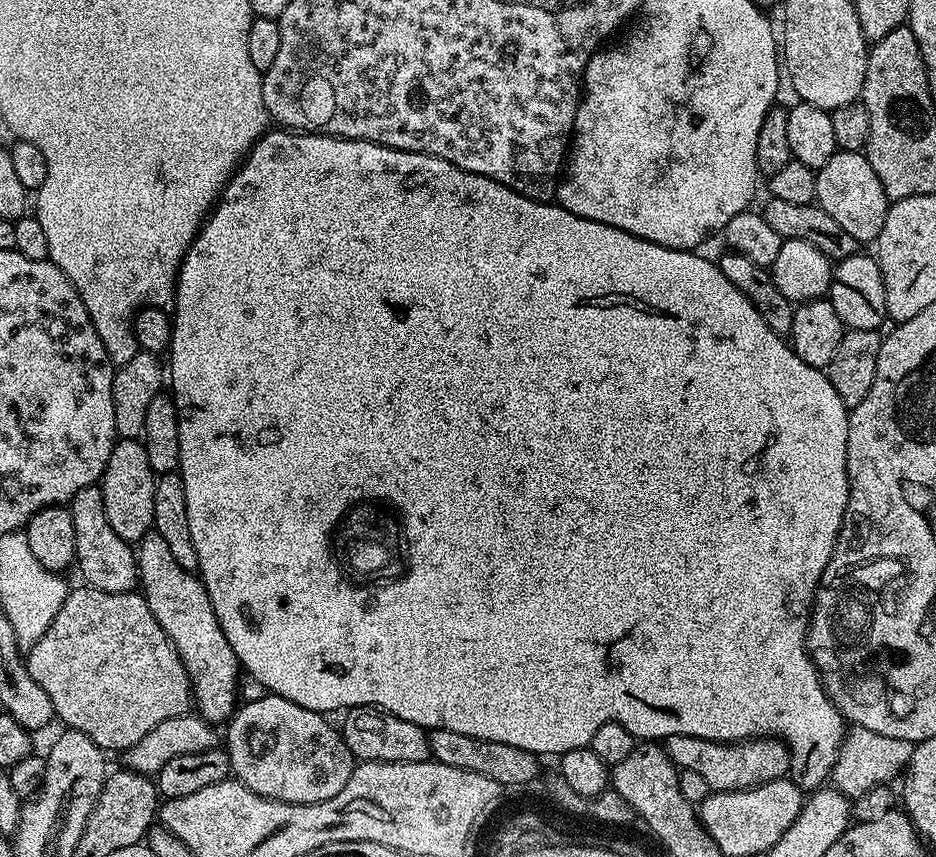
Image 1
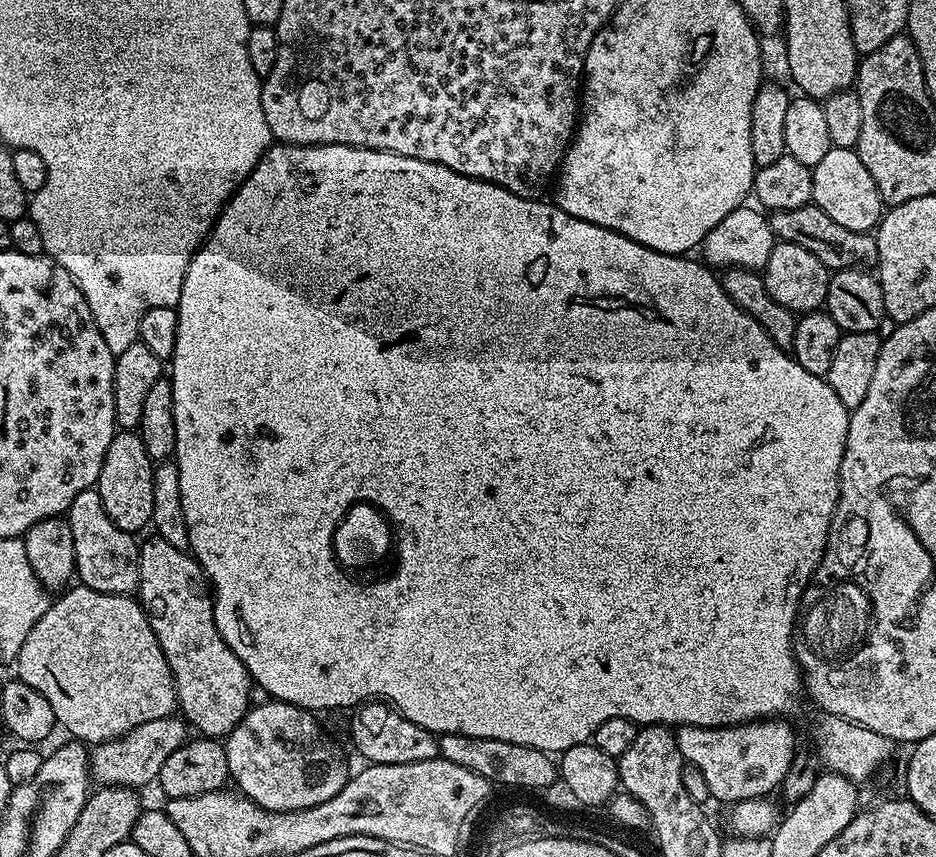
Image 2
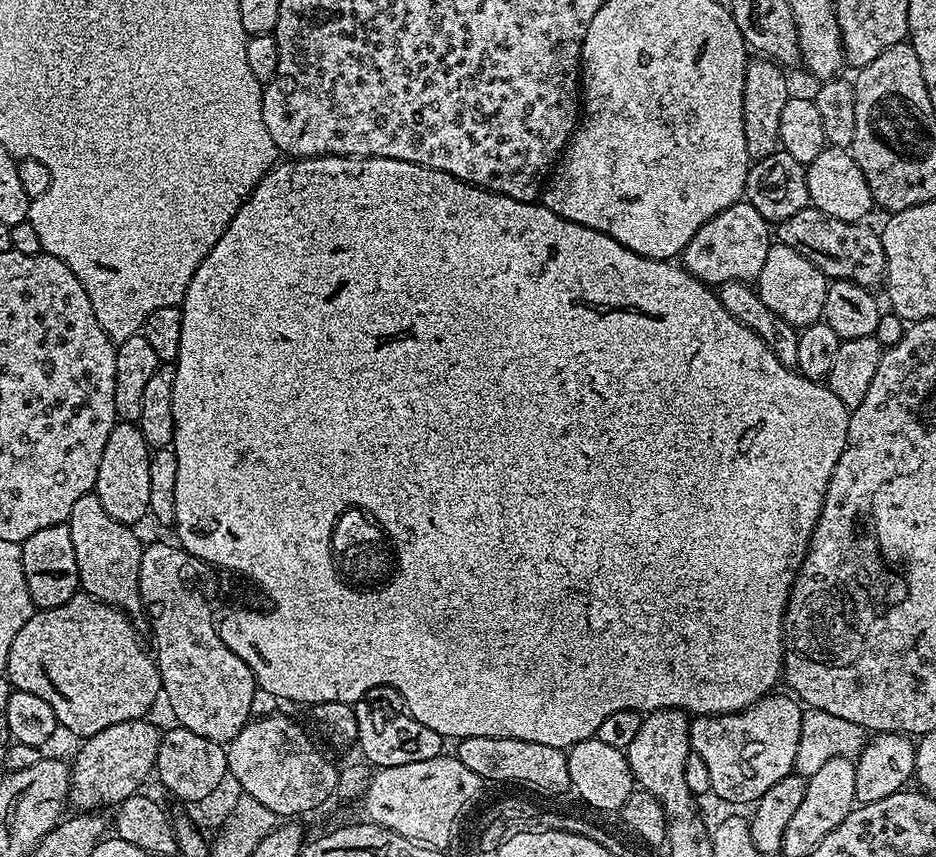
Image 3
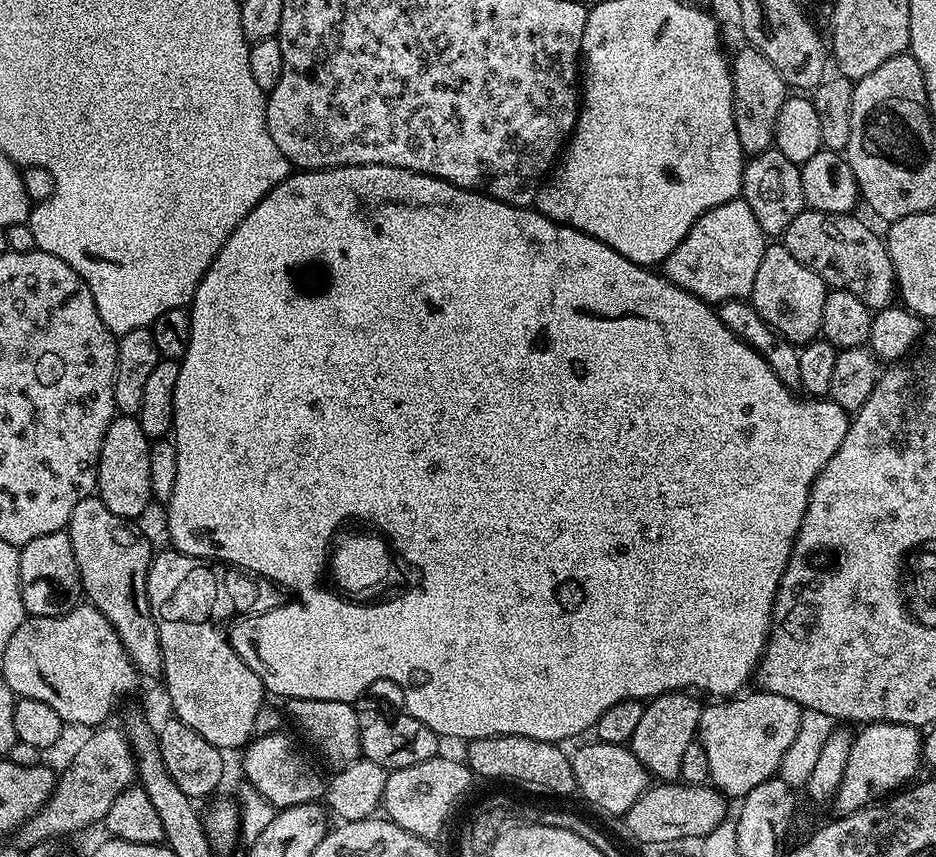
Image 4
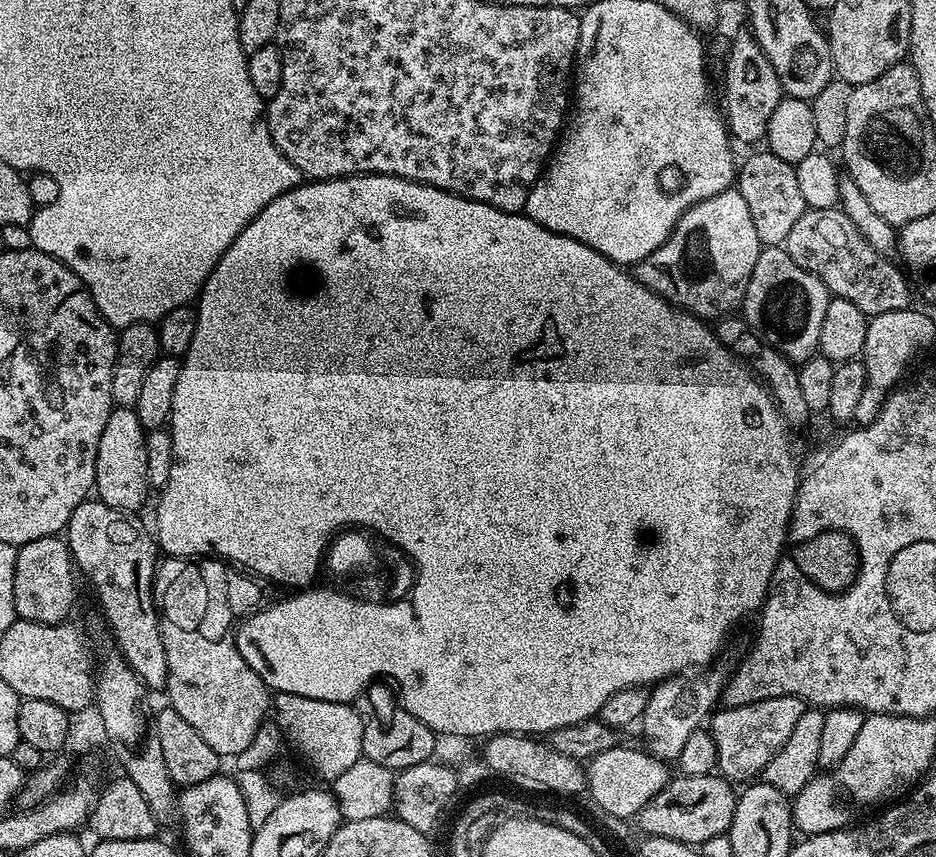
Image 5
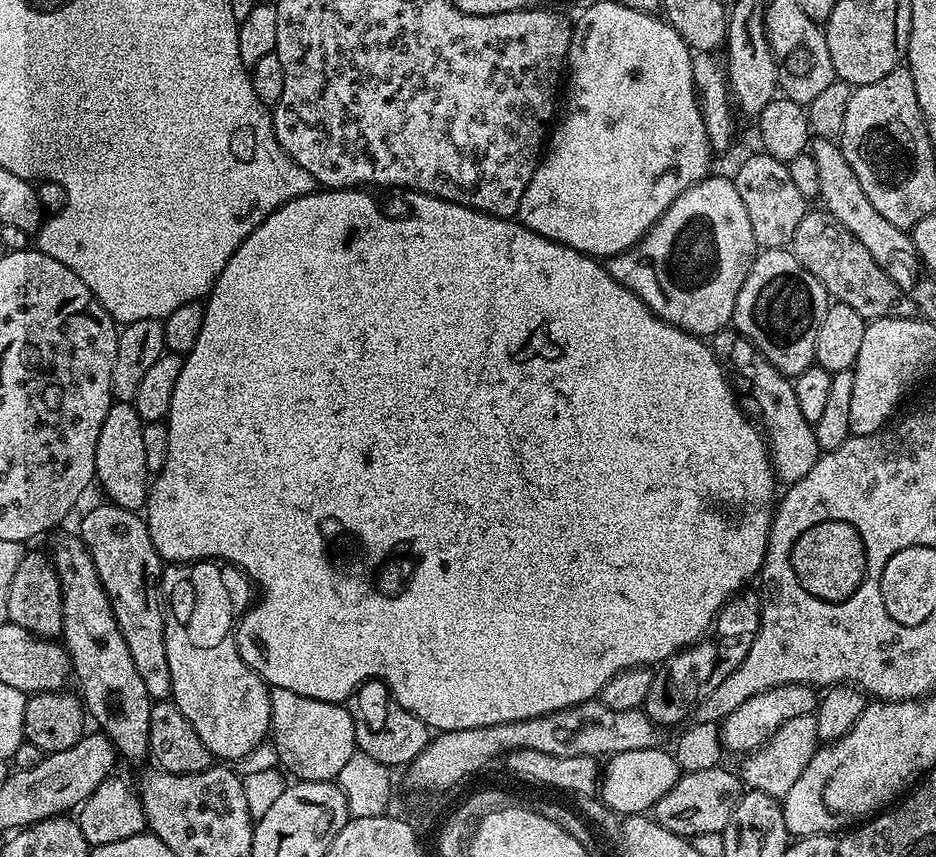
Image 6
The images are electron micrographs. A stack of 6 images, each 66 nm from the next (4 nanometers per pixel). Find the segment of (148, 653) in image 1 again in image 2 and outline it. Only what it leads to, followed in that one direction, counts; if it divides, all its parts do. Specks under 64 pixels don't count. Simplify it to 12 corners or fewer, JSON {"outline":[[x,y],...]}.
{"outline":[[81,583],[18,650],[73,741],[177,711],[139,599]]}

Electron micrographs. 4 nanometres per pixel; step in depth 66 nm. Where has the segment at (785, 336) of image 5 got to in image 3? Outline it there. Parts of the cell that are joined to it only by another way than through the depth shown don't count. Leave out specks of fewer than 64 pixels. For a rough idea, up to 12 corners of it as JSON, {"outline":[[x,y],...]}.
{"outline":[[773,243],[758,281],[762,302],[797,330],[824,315],[830,280]]}

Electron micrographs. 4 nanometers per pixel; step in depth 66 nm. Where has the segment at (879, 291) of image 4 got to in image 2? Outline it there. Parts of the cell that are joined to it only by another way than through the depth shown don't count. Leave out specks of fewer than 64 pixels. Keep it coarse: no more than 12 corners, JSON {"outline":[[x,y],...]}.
{"outline":[[813,203],[773,212],[779,241],[831,271],[872,266],[875,235],[839,226]]}

